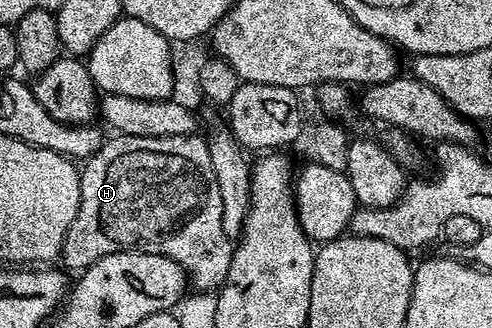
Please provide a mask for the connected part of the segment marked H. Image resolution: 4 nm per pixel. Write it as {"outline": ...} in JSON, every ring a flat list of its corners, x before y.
{"outline":[[118,133,113,138,106,137,101,143,101,147,88,158,84,163,81,175,81,199,79,200,79,212,67,228,67,236,61,245,60,261,65,261,66,271,74,270,80,272,89,265,90,262,97,262,108,254,117,254,121,250,138,250,144,254,158,254,167,256,181,265,191,283,192,289,197,292,213,292,220,287,227,276,227,268,233,259,234,243,223,232,221,223,221,197,219,196,219,184,215,181,215,168,211,168,211,152,208,141,204,137,189,135,169,135,169,136,143,136,127,135]]}

